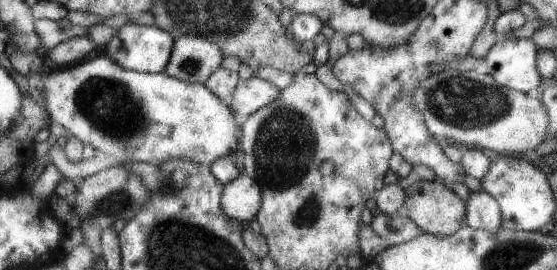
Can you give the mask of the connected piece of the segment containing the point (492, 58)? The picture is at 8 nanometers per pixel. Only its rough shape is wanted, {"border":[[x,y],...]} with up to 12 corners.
{"border":[[501,40],[484,57],[487,73],[510,90],[541,84],[539,48]]}

